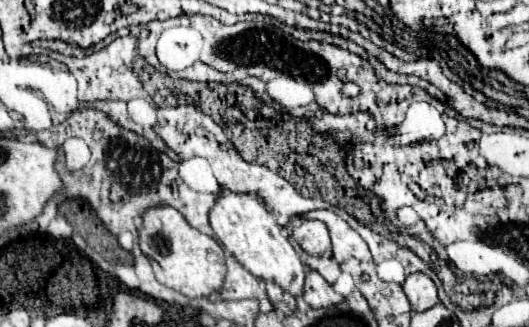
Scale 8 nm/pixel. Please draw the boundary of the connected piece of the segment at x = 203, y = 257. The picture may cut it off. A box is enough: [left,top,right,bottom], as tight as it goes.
[140,206,226,298]

